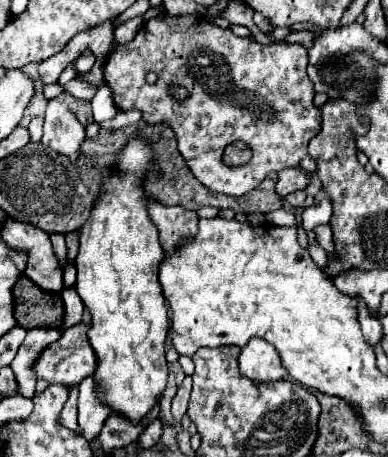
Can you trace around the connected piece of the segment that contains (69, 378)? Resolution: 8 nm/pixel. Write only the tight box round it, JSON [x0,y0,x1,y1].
[34,323,96,385]

